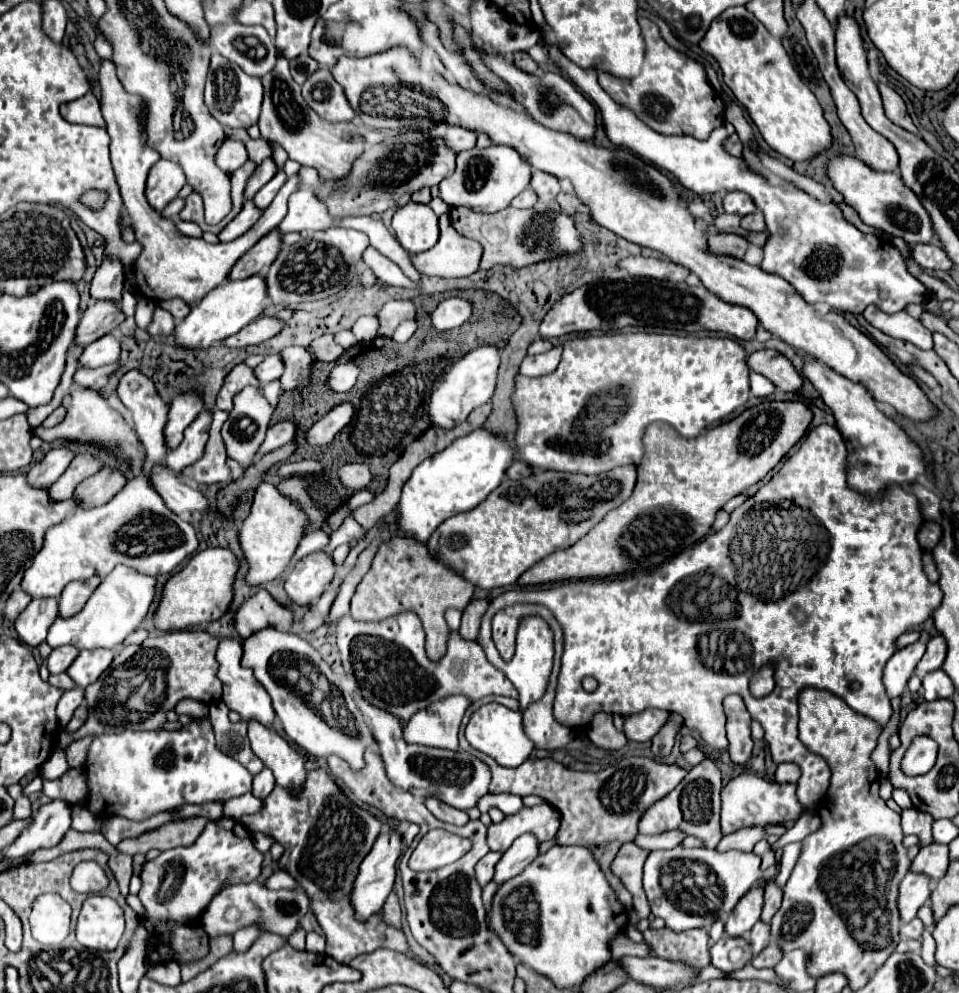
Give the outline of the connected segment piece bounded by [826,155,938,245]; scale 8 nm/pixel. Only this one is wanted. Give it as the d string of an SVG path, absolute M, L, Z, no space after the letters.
M838 155L828 159L826 175L832 181L832 187L844 197L844 203L854 207L866 225L878 227L892 237L902 237L910 245L916 243L938 245L932 233L930 217L926 217L926 211L922 209L918 197L914 197L910 189L904 189L898 173L876 171L852 155Z

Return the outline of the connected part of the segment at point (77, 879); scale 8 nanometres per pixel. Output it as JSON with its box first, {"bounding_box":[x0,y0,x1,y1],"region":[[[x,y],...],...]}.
{"bounding_box":[70,861,108,893],"region":[[[82,861],[74,867],[70,887],[76,893],[102,893],[108,887],[108,877],[96,861]]]}

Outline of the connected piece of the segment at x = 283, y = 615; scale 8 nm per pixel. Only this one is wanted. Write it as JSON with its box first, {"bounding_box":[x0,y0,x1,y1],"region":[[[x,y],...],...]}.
{"bounding_box":[236,589,294,639],"region":[[[260,589],[250,601],[246,601],[238,609],[236,629],[246,639],[264,627],[290,633],[294,627],[294,617],[288,607],[278,603],[266,589]]]}

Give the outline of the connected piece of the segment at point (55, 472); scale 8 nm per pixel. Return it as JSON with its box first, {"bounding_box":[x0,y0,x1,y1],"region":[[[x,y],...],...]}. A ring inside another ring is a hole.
{"bounding_box":[28,445,74,487],"region":[[[68,445],[50,449],[40,463],[36,463],[28,471],[28,481],[34,487],[50,487],[54,481],[60,479],[60,475],[68,469],[68,465],[74,459],[74,451],[70,451]]]}

